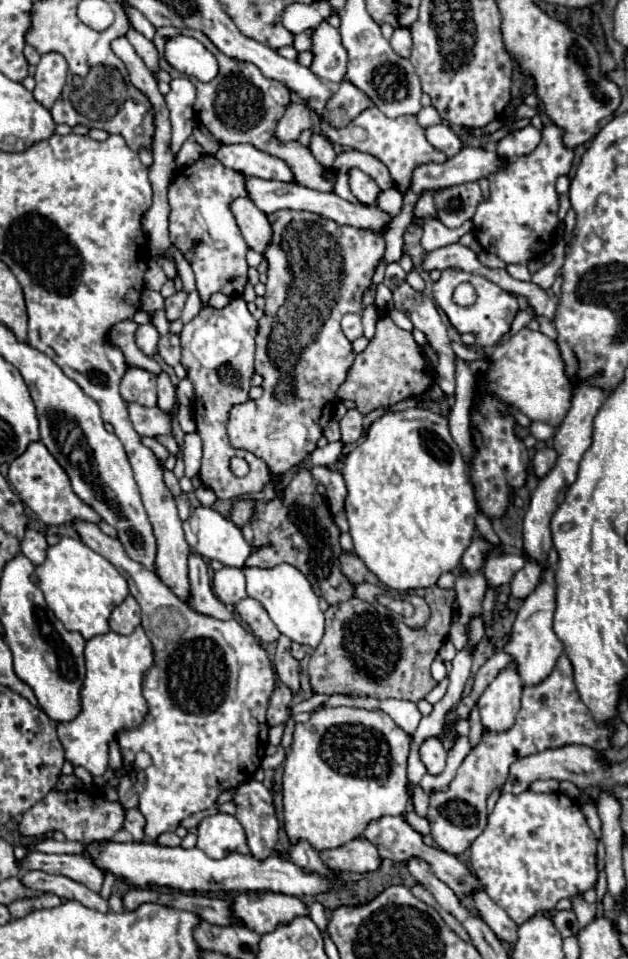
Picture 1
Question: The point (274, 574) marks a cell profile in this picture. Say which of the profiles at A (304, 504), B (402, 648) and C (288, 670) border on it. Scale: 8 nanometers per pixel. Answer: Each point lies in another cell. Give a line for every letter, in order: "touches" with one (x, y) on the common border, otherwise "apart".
A: touches (296, 569)
B: touches (323, 632)
C: touches (287, 636)

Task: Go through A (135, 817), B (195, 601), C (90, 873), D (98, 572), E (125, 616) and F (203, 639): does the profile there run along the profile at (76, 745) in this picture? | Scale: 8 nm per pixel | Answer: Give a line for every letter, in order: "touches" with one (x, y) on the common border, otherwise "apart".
A: apart
B: apart
C: apart
D: touches (98, 635)
E: touches (125, 634)
F: touches (142, 682)

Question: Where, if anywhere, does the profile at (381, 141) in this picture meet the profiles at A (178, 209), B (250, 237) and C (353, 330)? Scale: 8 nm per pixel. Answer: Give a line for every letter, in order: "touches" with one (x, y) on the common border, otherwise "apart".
A: apart
B: apart
C: apart

